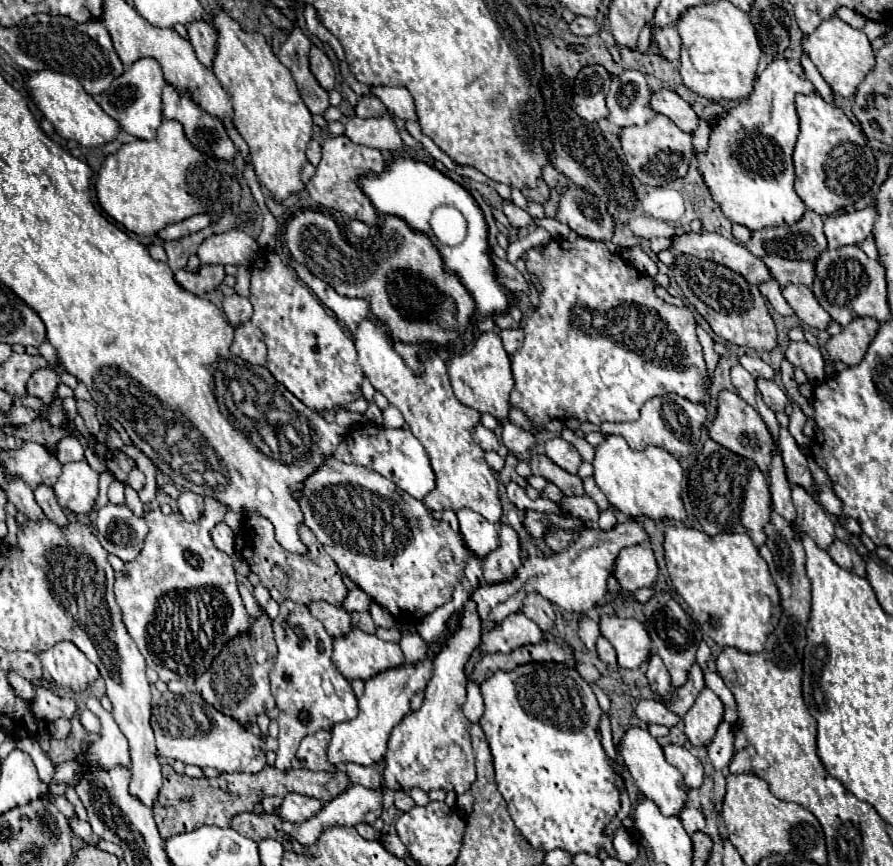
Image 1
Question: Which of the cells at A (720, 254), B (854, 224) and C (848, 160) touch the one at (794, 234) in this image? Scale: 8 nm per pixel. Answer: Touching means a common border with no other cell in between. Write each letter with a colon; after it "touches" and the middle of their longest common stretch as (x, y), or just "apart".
A: touches (753, 253)
B: touches (824, 233)
C: touches (815, 213)

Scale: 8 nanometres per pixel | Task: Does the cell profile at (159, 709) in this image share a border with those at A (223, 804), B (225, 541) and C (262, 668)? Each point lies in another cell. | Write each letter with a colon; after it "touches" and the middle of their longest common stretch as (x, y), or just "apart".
A: touches (246, 772)
B: apart
C: touches (220, 711)

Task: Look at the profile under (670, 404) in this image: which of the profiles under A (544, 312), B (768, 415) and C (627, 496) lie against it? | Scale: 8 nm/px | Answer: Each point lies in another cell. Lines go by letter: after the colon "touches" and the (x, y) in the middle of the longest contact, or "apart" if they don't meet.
A: touches (647, 401)
B: apart
C: touches (645, 447)

